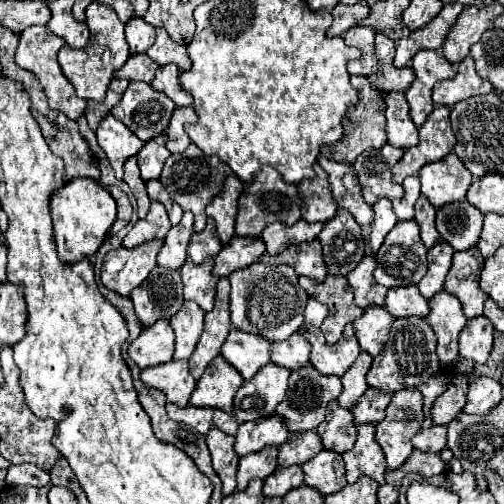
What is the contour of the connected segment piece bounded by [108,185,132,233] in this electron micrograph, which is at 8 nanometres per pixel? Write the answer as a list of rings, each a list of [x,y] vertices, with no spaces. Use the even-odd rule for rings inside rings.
[[[112,185],[112,187],[108,187],[108,191],[116,199],[116,203],[118,203],[118,217],[116,217],[116,223],[112,225],[112,233],[116,233],[116,231],[120,231],[130,221],[130,217],[132,217],[132,205],[130,205],[128,195],[122,193],[118,187]]]

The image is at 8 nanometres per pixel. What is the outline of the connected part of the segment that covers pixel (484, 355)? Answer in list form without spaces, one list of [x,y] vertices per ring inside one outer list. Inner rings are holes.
[[[484,315],[470,319],[460,333],[460,355],[474,363],[486,363],[492,351],[492,333],[494,327]]]

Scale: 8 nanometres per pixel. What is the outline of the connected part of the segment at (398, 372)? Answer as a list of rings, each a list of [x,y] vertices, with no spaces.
[[[398,317],[392,325],[390,339],[386,341],[380,355],[374,357],[372,369],[366,375],[370,387],[396,393],[400,389],[410,389],[418,383],[424,383],[428,377],[440,373],[440,361],[436,355],[436,335],[432,327],[422,317]]]

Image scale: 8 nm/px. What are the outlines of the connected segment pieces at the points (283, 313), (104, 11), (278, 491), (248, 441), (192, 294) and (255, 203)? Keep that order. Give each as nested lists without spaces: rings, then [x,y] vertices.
[[[254,261],[244,269],[232,271],[228,275],[228,281],[232,285],[230,293],[232,325],[236,329],[262,335],[270,341],[288,339],[294,331],[300,329],[304,321],[308,293],[298,285],[298,275],[294,273],[294,267],[286,263],[268,265],[262,261]]]
[[[98,1],[90,3],[86,7],[86,25],[90,29],[90,41],[82,49],[72,49],[70,45],[64,45],[58,51],[58,63],[68,77],[68,81],[74,85],[76,95],[86,101],[102,101],[106,95],[106,89],[114,77],[114,71],[118,71],[126,59],[130,57],[128,43],[124,37],[124,23],[116,17],[116,11],[108,5],[102,5]]]
[[[290,465],[290,467],[276,467],[272,475],[264,479],[264,495],[266,497],[284,497],[290,489],[302,485],[302,467]]]
[[[270,415],[264,419],[256,421],[246,421],[238,427],[236,433],[236,453],[246,455],[246,453],[256,453],[264,449],[266,445],[280,447],[288,439],[288,429],[280,415]]]
[[[186,257],[186,263],[180,269],[184,281],[184,299],[196,301],[204,311],[210,311],[216,295],[218,277],[212,273],[212,267],[214,259],[206,259],[202,265],[194,265],[192,259]]]
[[[266,165],[266,167],[260,167],[260,171],[254,175],[254,179],[244,185],[244,191],[242,191],[240,203],[238,203],[236,235],[240,235],[240,237],[260,237],[260,233],[264,231],[266,225],[270,225],[274,221],[292,225],[300,217],[302,217],[302,211],[300,211],[298,187],[292,185],[292,183],[286,183],[274,167]]]

